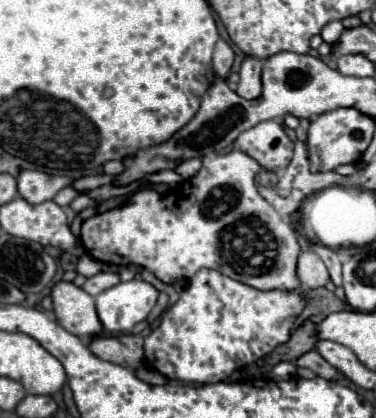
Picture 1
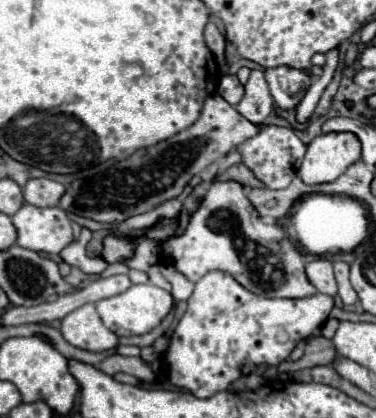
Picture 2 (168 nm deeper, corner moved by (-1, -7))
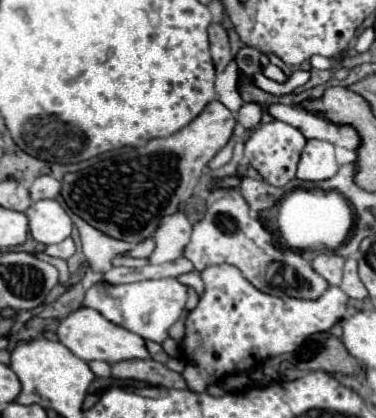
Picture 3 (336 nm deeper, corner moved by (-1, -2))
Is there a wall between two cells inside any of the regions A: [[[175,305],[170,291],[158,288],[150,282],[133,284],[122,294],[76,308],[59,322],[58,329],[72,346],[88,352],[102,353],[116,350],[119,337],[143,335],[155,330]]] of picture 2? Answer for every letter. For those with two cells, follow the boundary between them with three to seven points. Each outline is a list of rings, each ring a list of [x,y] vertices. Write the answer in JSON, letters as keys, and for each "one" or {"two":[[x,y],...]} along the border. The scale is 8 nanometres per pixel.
{"A":{"two":[[95,303],[96,311],[101,321],[119,336]]}}

